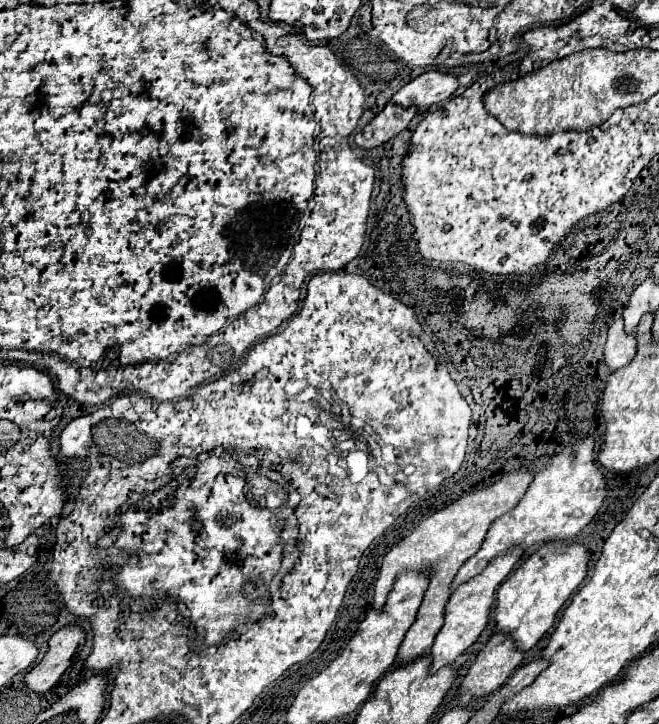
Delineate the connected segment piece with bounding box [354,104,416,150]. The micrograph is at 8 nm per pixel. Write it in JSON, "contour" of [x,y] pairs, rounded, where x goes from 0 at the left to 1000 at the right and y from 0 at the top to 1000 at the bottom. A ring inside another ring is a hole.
{"contour":[[[589,144],[577,157],[571,157],[564,163],[564,169],[558,169],[537,188],[540,202],[561,207],[561,204],[571,204],[571,202],[589,196],[592,191],[598,191],[601,185],[607,185],[619,174],[619,169],[628,163],[628,157],[631,157],[631,149],[616,152],[610,146]]]}

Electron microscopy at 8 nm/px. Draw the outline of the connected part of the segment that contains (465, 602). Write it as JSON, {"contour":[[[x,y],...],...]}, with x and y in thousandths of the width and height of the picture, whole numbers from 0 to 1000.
{"contour":[[[768,762],[768,768],[753,768],[731,793],[719,796],[719,801],[710,801],[707,807],[695,809],[689,815],[689,820],[683,823],[680,834],[677,834],[677,851],[674,851],[674,865],[668,867],[656,895],[653,895],[653,909],[656,909],[656,917],[653,917],[653,928],[665,928],[668,923],[674,920],[683,920],[689,917],[689,912],[707,898],[713,895],[722,881],[731,876],[734,865],[741,862],[741,848],[744,848],[744,840],[750,834],[750,820],[756,815],[756,809],[774,796],[774,790],[780,787],[783,776],[789,776],[792,768],[786,768],[786,762]]]}

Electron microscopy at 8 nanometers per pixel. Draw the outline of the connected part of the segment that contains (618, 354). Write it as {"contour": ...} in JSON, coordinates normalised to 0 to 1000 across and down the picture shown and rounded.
{"contour":[[[935,442],[923,456],[923,470],[917,478],[917,503],[926,514],[950,506],[959,500],[965,486],[965,470],[962,461],[950,464],[944,442]]]}

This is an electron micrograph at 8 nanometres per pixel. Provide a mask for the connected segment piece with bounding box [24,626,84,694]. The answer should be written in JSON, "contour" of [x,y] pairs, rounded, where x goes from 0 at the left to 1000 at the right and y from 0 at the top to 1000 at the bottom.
{"contour":[[[100,865],[82,873],[73,887],[73,901],[49,925],[39,928],[36,945],[55,959],[73,956],[109,917],[112,901],[124,890],[127,890],[127,873],[118,865]]]}

